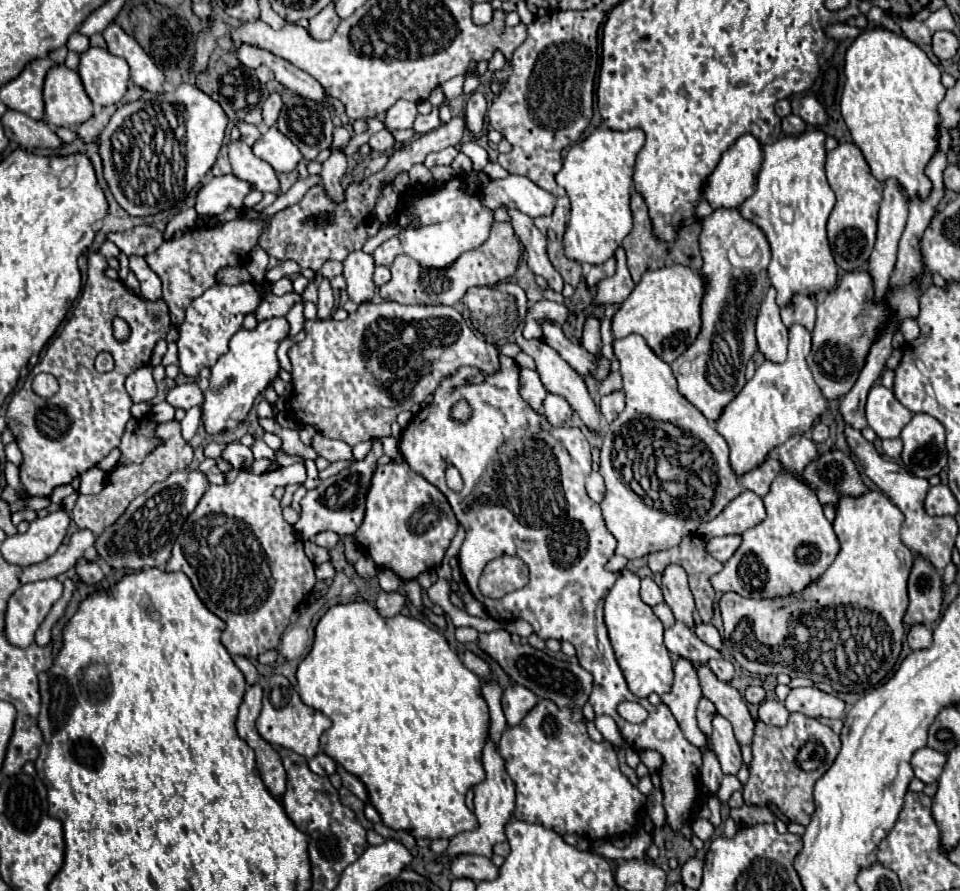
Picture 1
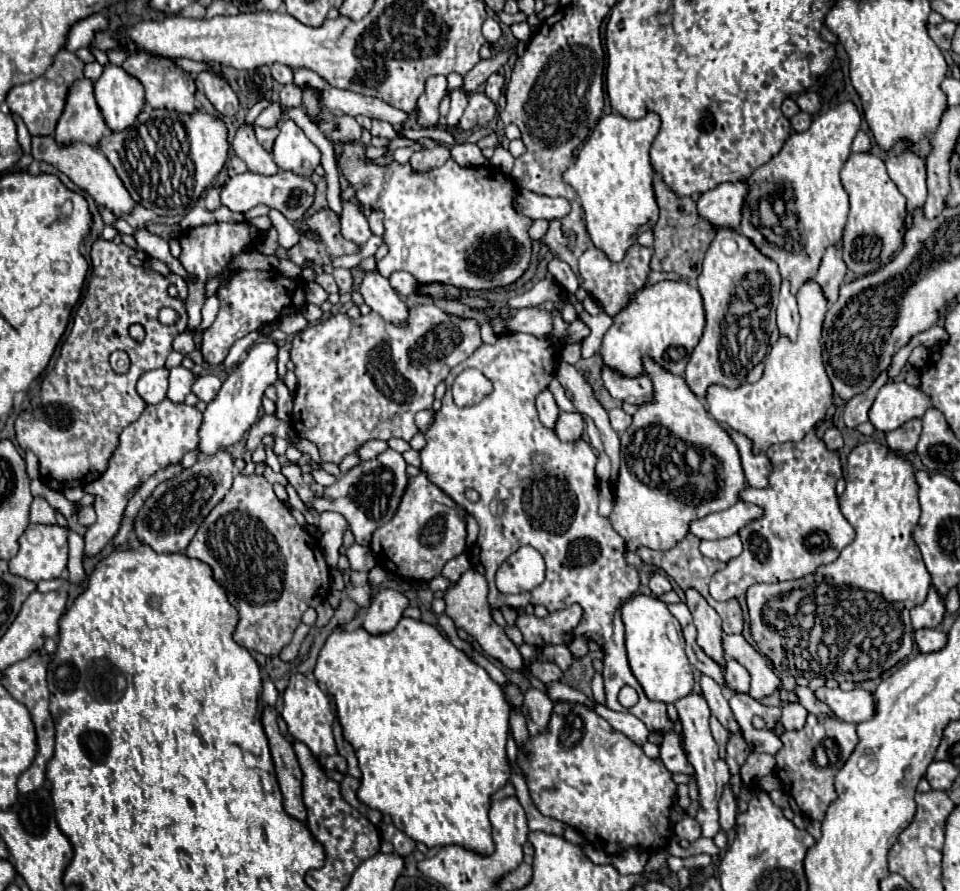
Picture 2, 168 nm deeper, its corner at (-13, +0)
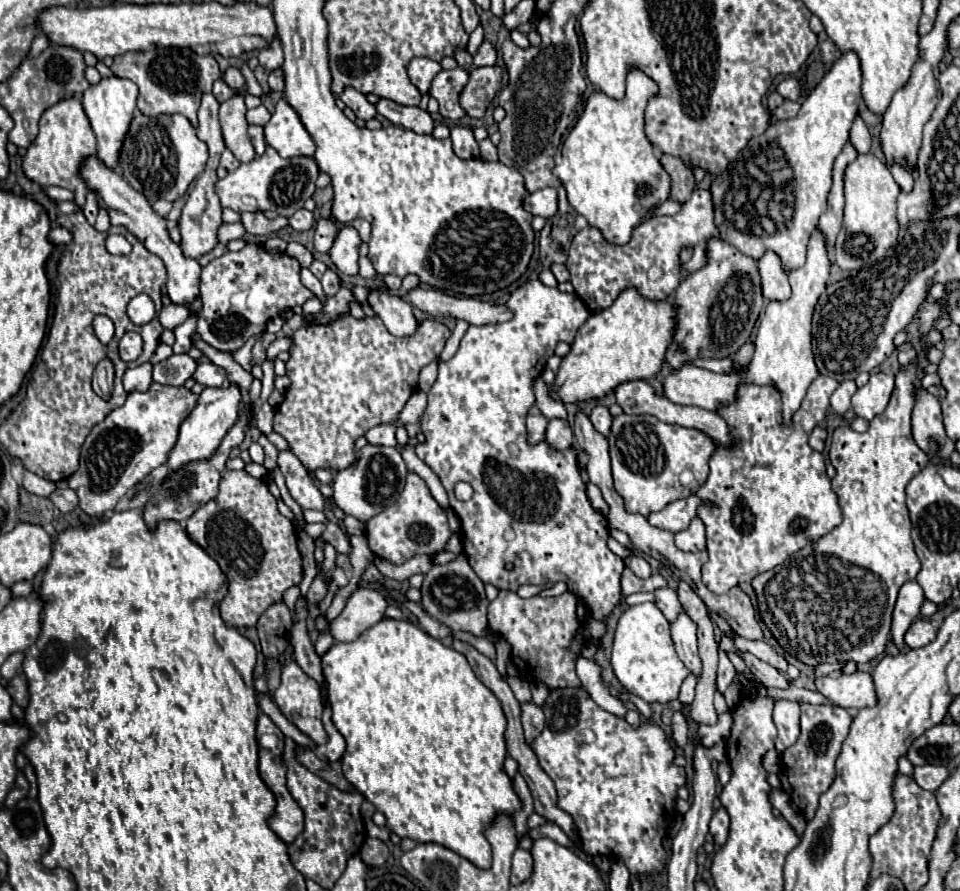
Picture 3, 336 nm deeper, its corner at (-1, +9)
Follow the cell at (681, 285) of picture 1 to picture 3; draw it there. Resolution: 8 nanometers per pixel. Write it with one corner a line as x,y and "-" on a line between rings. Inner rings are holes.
636,289
622,291
608,309
590,315
578,329
578,335
570,345
570,353
562,357
548,395
564,405
582,403
602,399
626,381
654,377
662,367
674,327
676,309
670,299
648,301

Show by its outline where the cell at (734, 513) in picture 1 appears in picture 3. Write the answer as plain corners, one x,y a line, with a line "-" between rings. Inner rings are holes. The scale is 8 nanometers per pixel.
690,495
686,499
678,499
674,503
666,505
662,511
650,513
648,515
648,523
658,527
658,529
672,531
672,533
682,531
696,517
696,507
698,505
700,505
700,499
696,495

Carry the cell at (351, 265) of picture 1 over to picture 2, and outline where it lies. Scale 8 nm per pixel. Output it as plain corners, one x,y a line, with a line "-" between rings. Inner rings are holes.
378,270
366,272
360,284
360,294
364,302
384,320
392,324
404,324
408,316
408,308
396,294
396,290
390,286
390,282
382,274
378,274

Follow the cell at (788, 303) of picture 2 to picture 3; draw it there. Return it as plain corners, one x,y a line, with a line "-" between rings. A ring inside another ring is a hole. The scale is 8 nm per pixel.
764,253
758,259
758,271
762,279
762,293
770,301
786,301
790,297
788,273
782,269
782,261
776,253

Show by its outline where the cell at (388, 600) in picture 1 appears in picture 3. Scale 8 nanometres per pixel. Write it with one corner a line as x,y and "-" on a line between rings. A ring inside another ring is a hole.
356,589
348,601
342,613
330,621
330,633
334,641
346,643
354,641
362,631
376,625
386,611
388,603
386,599
374,591
374,589

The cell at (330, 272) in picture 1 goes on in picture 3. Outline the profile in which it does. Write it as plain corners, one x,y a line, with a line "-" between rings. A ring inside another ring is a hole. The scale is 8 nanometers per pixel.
328,269
324,275
322,275
322,287
324,287
324,293
326,293
326,297
332,297
334,293
338,293
338,289
340,289
340,277
332,271
332,269

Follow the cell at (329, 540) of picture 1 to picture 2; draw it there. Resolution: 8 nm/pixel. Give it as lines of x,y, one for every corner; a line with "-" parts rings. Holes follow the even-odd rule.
326,512
326,514
320,514
320,528
322,528
320,546
324,550
326,562
328,562
328,566
336,566
338,556
340,556
342,536
348,530
348,522
344,520
342,514

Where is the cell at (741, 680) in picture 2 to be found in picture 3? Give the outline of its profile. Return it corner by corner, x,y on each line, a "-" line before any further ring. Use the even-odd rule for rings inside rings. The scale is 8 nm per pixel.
720,651
720,665
718,665
716,689
718,689
720,693
724,693
724,691
730,687
730,683
734,681
734,677
736,677
736,669
734,669
734,665
732,665
730,659
726,657
726,653

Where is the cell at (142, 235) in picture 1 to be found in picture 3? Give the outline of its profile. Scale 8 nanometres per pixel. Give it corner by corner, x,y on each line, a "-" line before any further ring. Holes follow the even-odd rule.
90,189
88,195
86,195
86,205
84,205
84,215
86,215
86,219
88,219
90,225
94,225
98,209
100,209
98,207
98,193
94,189

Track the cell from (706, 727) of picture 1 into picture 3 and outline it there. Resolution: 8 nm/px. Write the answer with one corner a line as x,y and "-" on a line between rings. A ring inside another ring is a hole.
722,713
718,717
718,723
716,725
700,725
698,735
700,735
702,745
704,747
714,747
718,741
722,741
730,733
730,727
732,727
730,713

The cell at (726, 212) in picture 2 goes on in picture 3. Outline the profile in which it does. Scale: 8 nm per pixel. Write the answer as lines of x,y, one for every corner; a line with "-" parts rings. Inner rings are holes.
694,191
692,197
682,205
682,211
676,215
656,215
640,223
632,241
626,245
608,243
602,233
594,227
582,229
568,251
566,267
572,275
570,283
576,289
576,295
586,303
592,313
600,313
612,305
612,301
624,291
634,287
642,297
650,301
662,301
670,297
682,281
680,251
694,247
696,243
706,243
712,237
718,237
718,227
714,225
714,209
710,191

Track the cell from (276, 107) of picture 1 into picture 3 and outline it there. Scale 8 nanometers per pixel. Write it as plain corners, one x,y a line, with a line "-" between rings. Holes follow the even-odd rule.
278,67
278,69
274,69
274,71
270,71
268,85
270,85
270,89
274,89
274,91
278,91
278,93
282,93
282,91
284,91
284,73
282,73
282,69
280,69
280,67

